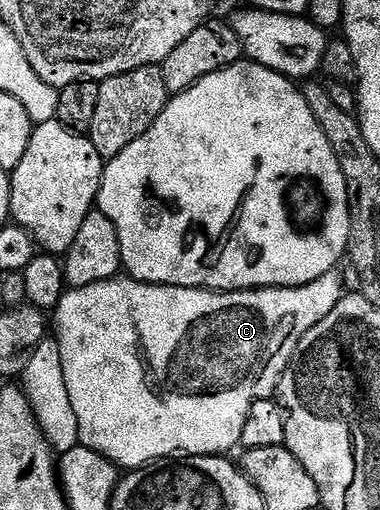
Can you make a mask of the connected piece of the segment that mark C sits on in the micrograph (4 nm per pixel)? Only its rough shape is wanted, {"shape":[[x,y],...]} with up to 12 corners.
{"shape":[[65,289],[79,445],[125,471],[240,446],[346,293]]}

